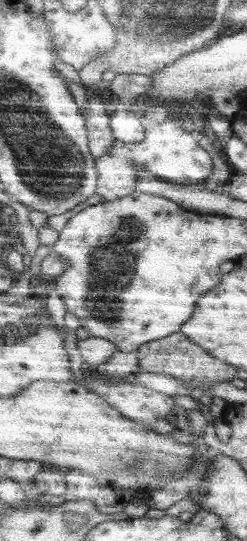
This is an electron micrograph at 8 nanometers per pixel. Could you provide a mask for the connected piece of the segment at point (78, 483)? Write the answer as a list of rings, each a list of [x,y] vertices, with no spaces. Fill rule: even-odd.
[[[78,470],[65,471],[67,491],[63,498],[66,501],[88,499],[96,503],[99,510],[111,517],[124,510],[126,504],[130,504],[134,498],[128,490],[118,488],[116,484],[100,484],[92,476],[84,476]]]

